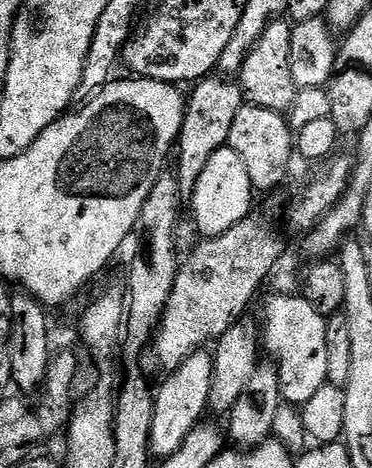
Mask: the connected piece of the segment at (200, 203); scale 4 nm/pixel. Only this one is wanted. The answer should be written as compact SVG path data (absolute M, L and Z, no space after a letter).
M229 147L216 151L208 163L204 163L204 171L194 188L194 196L189 198L188 209L194 212L194 225L202 232L203 238L224 235L236 223L250 216L256 190L248 179L248 170L236 151Z

